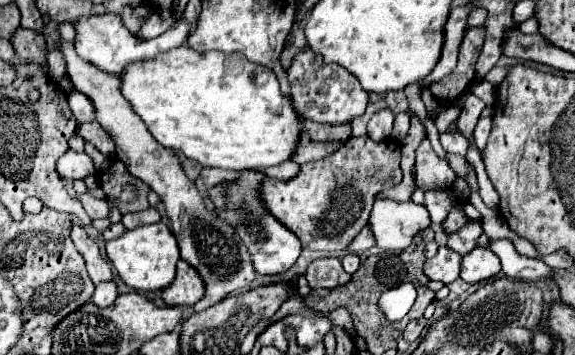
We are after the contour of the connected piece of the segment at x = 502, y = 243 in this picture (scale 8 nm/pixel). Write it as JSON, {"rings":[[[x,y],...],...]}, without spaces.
{"rings":[[[491,239],[487,247],[501,259],[503,273],[513,279],[523,279],[531,283],[551,281],[555,279],[555,269],[545,265],[539,259],[531,259],[525,255],[519,255],[509,239]]]}

